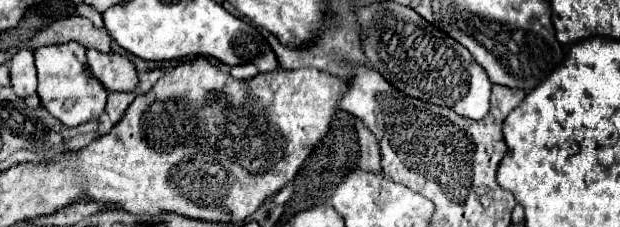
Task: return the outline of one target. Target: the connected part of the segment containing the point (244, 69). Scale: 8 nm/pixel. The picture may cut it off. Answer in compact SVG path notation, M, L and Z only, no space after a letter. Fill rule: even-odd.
M240 64L240 66L234 66L234 68L230 70L230 74L232 74L234 78L238 78L238 80L248 80L248 78L256 76L258 72L256 72L256 66L254 66L254 64Z

